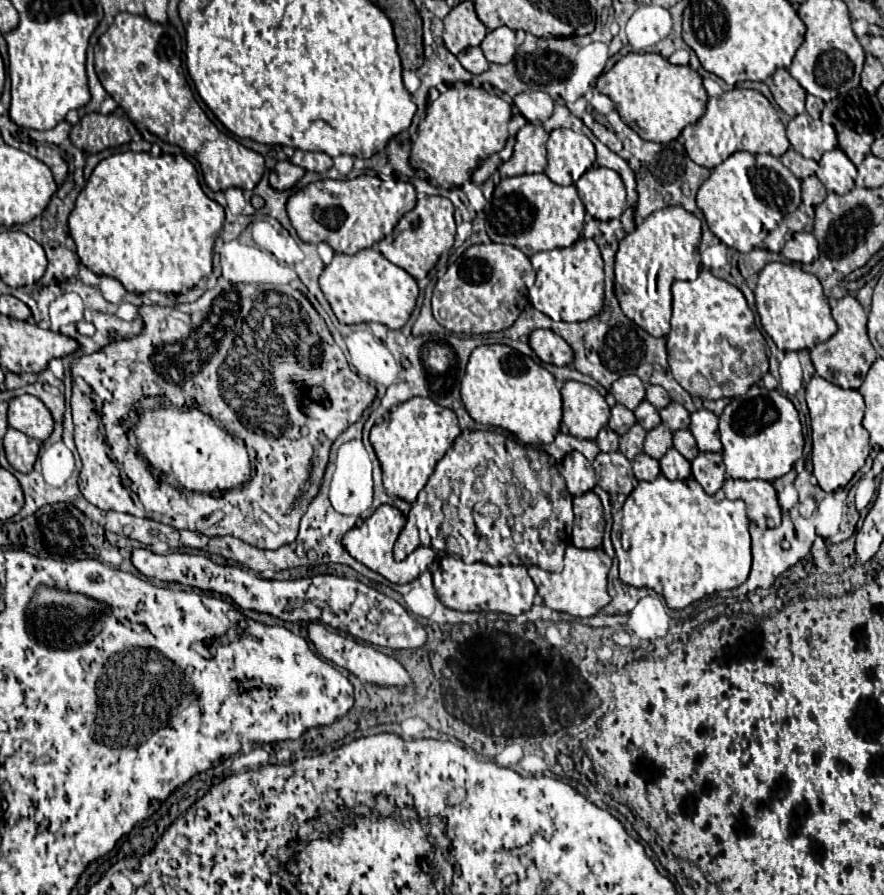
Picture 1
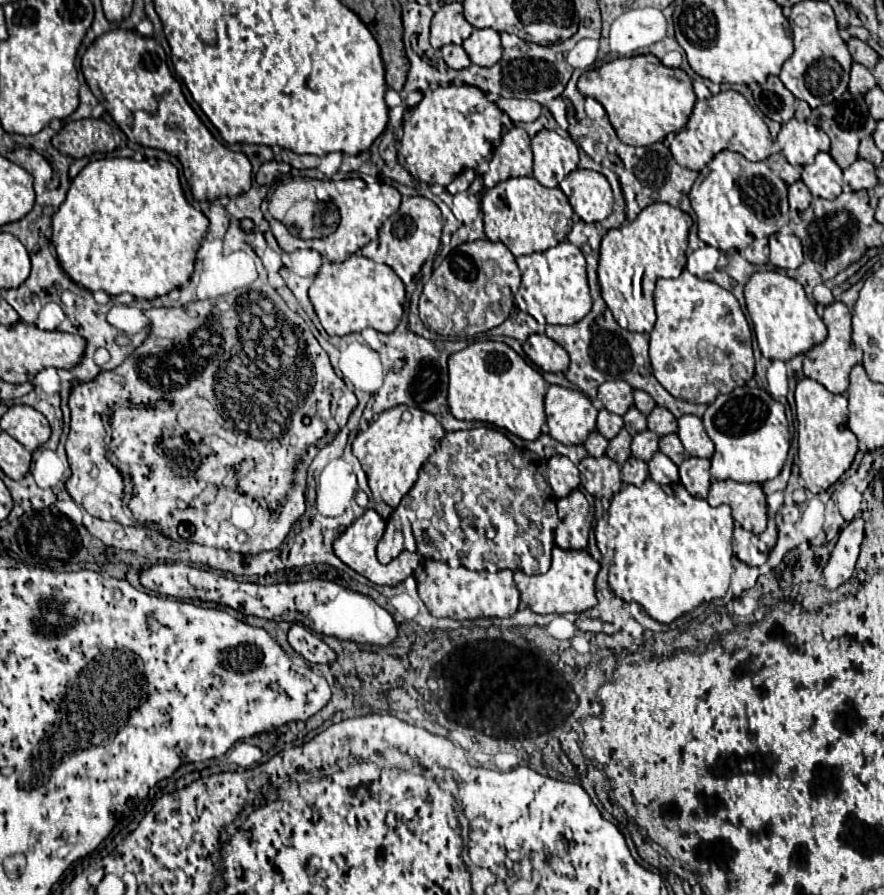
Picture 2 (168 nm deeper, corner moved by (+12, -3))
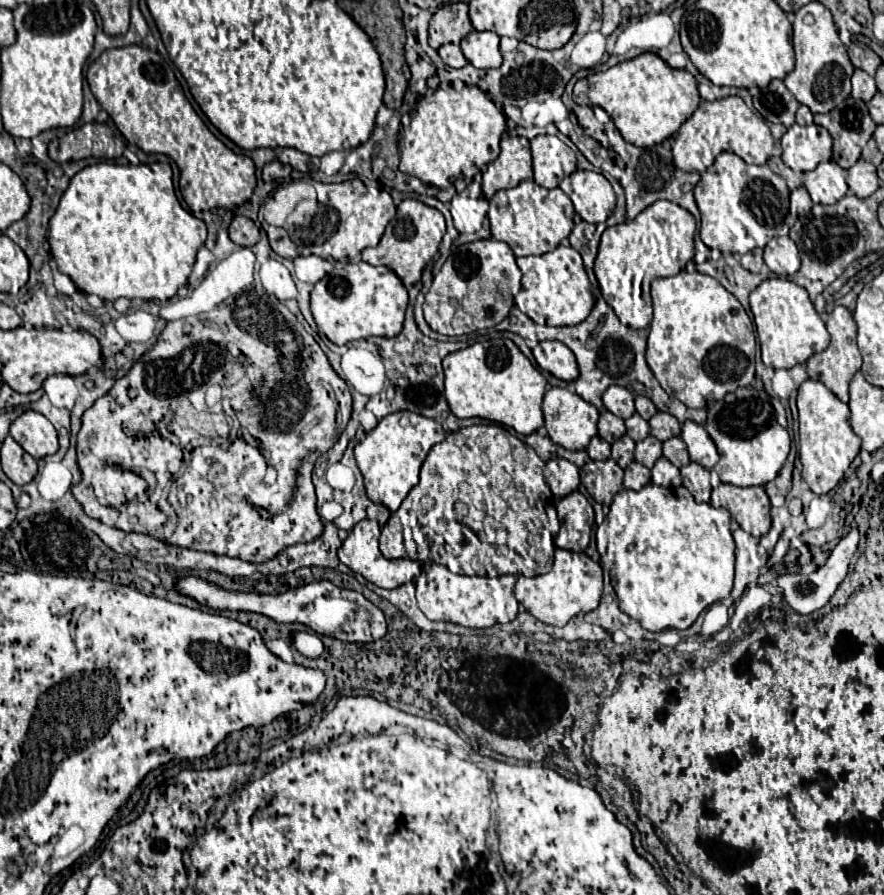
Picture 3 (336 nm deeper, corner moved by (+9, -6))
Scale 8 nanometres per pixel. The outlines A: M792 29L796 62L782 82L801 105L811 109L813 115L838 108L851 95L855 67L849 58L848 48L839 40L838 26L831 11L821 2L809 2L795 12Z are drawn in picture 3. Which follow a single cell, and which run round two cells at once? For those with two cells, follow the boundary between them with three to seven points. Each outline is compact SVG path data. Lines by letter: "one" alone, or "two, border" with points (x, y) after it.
A: one

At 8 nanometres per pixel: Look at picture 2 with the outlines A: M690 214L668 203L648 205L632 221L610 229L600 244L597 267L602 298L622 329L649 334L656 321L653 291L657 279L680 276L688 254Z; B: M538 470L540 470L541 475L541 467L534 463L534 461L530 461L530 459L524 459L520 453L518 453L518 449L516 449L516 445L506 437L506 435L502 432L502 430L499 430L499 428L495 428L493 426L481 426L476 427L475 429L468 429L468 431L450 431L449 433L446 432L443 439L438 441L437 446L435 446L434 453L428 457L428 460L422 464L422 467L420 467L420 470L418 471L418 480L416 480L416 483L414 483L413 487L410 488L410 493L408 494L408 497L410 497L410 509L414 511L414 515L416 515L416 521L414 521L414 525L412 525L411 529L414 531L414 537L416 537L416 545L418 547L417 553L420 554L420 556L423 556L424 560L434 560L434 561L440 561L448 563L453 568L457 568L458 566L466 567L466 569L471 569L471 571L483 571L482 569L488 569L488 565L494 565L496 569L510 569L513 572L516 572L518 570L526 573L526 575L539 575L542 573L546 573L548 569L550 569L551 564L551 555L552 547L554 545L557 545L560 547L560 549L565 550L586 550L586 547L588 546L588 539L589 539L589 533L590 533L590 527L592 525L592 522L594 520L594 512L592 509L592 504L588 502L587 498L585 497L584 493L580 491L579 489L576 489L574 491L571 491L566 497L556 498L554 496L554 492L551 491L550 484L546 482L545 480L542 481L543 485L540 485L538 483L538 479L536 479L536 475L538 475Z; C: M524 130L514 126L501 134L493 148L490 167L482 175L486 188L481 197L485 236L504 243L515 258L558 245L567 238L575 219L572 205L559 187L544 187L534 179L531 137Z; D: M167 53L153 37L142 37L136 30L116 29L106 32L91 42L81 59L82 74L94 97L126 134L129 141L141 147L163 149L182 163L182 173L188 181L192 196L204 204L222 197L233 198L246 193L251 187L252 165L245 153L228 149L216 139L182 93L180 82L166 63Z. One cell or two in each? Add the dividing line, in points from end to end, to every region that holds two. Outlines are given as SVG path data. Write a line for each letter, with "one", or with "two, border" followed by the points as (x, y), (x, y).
A: one
B: two, border (557, 498), (555, 504), (558, 523), (554, 527), (553, 535), (555, 544)
C: two, border (532, 176), (525, 175), (506, 178), (486, 189)
D: one

